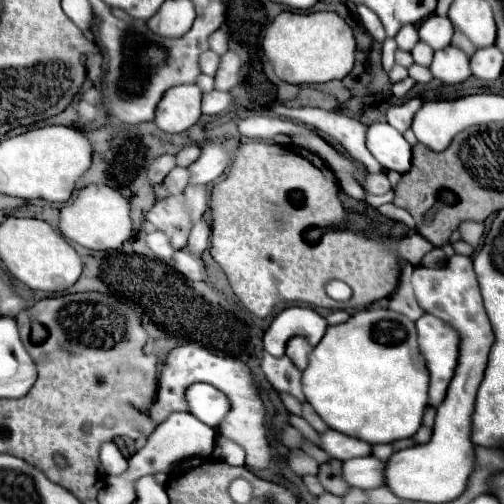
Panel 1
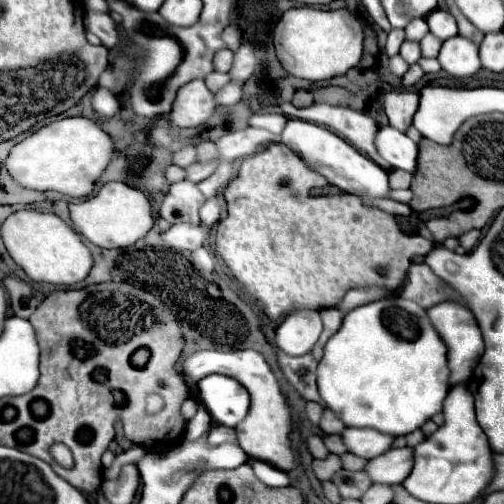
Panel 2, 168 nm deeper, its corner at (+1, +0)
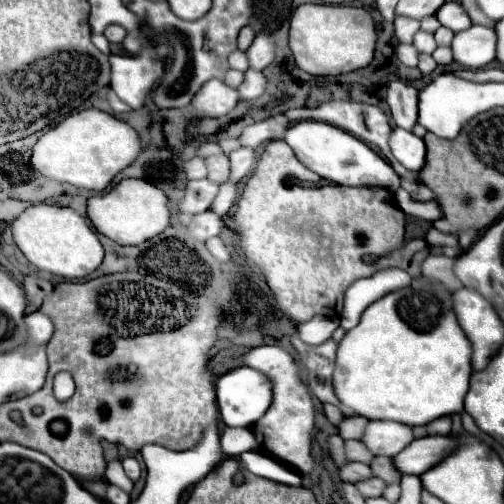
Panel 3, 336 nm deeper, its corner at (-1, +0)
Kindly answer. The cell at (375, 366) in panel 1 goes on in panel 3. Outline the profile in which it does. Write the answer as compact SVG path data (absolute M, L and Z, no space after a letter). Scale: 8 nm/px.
M423 279L421 289L389 293L367 307L359 325L339 341L335 395L365 419L427 425L443 415L461 413L471 377L471 345L451 309L451 293Z

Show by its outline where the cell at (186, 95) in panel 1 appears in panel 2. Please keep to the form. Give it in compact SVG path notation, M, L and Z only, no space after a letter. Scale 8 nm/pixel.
M195 79L179 89L169 121L175 127L199 127L215 113L215 109L215 93L207 89L203 79Z

